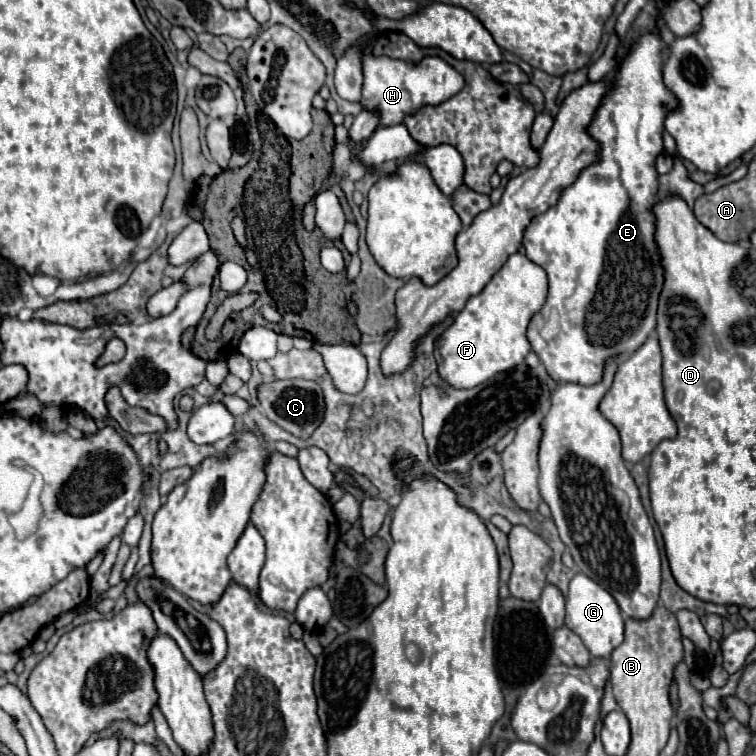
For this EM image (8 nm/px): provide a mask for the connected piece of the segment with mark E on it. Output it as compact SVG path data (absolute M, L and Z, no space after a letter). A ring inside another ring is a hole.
M657 14L657 30L659 34L643 34L631 40L587 128L599 144L599 160L583 168L577 180L561 192L557 204L537 214L523 232L527 258L541 266L549 280L547 300L531 318L527 340L557 384L597 384L607 360L635 352L655 330L657 300L663 288L661 254L655 242L657 218L653 216L659 188L655 158L663 154L665 116L677 108L677 98L663 82L665 20L661 20L661 14Z

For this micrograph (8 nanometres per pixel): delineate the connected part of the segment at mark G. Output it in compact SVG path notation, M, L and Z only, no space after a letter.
M575 574L571 578L565 608L565 626L583 640L593 658L609 658L609 654L623 642L623 616L615 598L585 574Z

